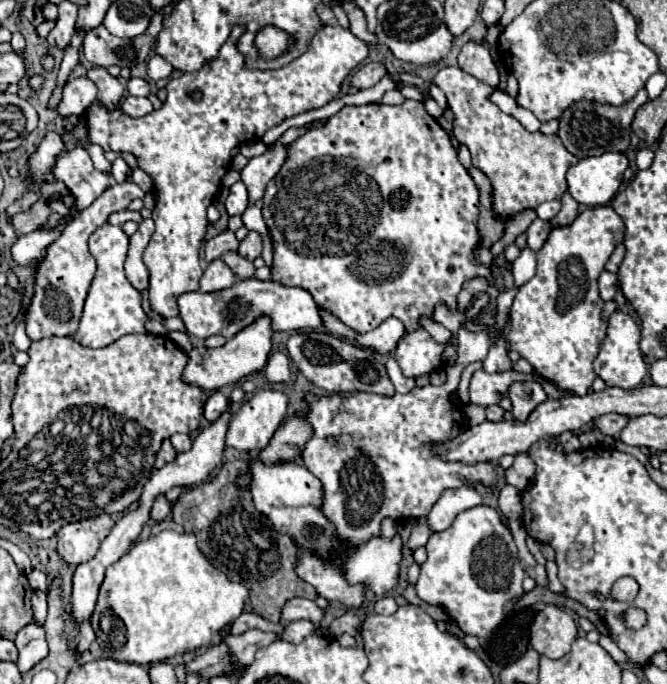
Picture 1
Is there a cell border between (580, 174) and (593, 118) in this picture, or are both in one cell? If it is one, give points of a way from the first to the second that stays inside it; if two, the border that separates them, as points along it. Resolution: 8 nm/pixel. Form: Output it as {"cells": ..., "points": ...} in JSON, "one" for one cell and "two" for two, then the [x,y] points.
{"cells":"two","points":[[579,159],[589,158],[592,156],[601,156],[606,152],[625,153]]}

